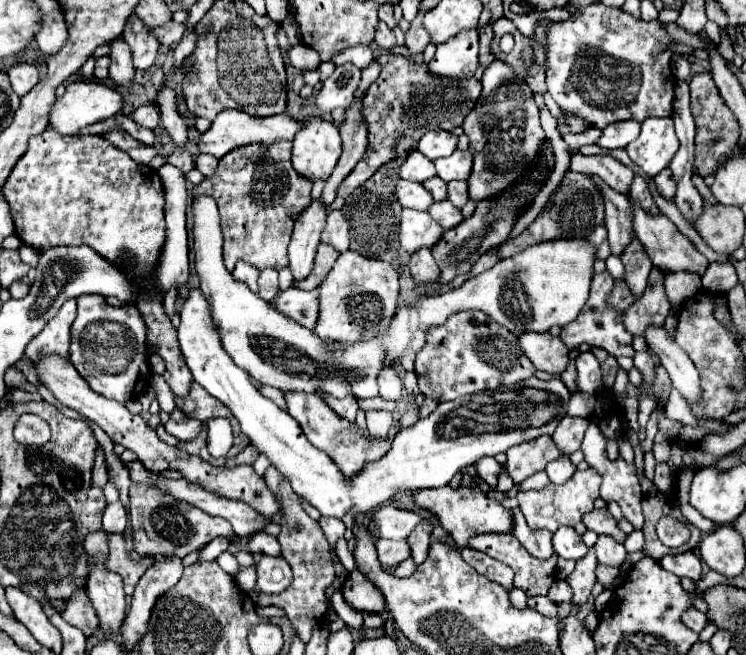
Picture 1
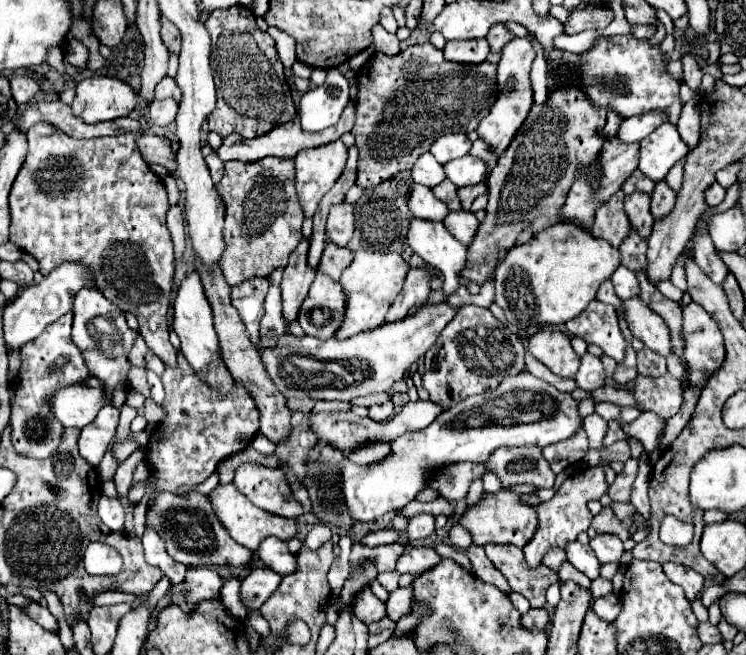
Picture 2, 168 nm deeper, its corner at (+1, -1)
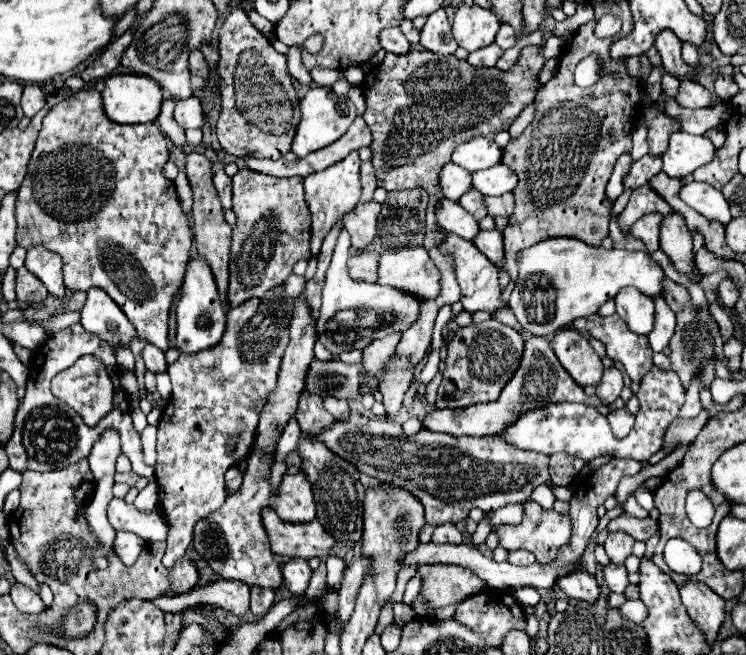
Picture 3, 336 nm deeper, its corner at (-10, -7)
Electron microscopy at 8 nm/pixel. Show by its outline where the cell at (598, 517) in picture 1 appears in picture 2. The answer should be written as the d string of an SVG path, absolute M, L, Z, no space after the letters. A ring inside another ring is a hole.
M603 508L603 510L593 518L591 526L593 526L597 532L601 532L601 534L603 534L603 532L607 532L607 534L615 534L615 536L619 536L621 540L631 538L631 534L629 534L629 526L625 526L625 524L613 514L611 508Z

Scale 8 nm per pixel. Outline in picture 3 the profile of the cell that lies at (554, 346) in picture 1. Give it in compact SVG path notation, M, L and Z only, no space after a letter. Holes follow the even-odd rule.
M564 328L554 334L552 348L556 358L576 384L588 386L600 382L604 366L584 334L574 328Z

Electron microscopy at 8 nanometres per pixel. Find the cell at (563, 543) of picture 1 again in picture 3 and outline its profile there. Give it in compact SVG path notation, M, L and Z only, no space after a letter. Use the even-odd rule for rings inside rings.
M612 562L608 566L604 566L604 584L612 592L624 592L624 588L628 586L626 568L620 564L612 564Z

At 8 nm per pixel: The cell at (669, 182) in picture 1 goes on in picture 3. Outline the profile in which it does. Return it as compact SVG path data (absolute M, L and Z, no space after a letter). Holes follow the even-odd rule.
M678 212L664 216L660 226L660 248L674 262L676 270L682 274L690 272L694 254L692 254L692 234L686 226L686 220Z

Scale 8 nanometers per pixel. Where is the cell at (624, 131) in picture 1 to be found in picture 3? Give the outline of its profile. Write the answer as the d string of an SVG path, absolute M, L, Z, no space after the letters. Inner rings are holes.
M668 98L666 100L666 116L672 120L678 120L682 132L704 134L706 130L720 126L730 116L730 108L724 104L716 104L710 108L690 110L690 108L678 106L676 102L672 102L672 98Z

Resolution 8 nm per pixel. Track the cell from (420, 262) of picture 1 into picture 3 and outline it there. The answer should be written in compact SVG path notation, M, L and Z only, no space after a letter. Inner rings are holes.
M392 332L380 340L374 340L372 344L368 344L364 348L364 366L368 370L368 374L376 374L376 370L380 370L380 366L384 366L384 362L390 358L388 354L392 354L398 346L402 338L402 332Z

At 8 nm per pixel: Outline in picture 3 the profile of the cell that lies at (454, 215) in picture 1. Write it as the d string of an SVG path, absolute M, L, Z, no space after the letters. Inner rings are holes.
M480 230L480 234L478 234L472 242L474 242L474 246L476 246L486 258L490 258L490 262L494 262L496 266L504 260L502 232L498 232L498 230Z

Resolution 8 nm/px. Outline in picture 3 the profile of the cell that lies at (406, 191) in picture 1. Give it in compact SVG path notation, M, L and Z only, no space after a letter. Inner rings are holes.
M442 198L438 202L436 220L446 232L454 232L466 240L472 240L480 230L478 222L472 218L472 214L468 214L458 202L452 202L448 198Z

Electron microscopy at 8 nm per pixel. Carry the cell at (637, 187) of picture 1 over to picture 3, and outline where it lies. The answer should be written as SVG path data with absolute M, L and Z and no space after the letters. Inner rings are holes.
M654 212L654 214L648 214L648 216L640 218L640 220L636 220L636 222L632 224L632 228L630 228L630 232L632 232L636 238L640 238L640 240L646 244L648 252L658 250L660 222L662 222L662 214Z

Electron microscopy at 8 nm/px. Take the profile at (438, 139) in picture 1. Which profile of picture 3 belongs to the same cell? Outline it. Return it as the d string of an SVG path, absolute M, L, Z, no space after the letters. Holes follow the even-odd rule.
M482 136L456 146L452 154L452 162L466 168L468 172L490 168L500 160L502 160L502 148L498 148L490 138Z

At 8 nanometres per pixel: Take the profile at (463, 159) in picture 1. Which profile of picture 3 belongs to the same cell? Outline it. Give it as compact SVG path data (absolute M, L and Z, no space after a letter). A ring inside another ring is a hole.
M496 164L488 170L478 170L472 174L472 188L476 188L484 196L500 196L512 192L516 182L516 174L504 164Z

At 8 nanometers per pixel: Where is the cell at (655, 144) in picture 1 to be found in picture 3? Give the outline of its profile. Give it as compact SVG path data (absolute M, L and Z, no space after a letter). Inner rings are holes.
M674 132L670 136L670 146L662 154L662 172L672 178L684 178L696 168L708 164L714 156L714 146L704 136L694 136L686 132Z

